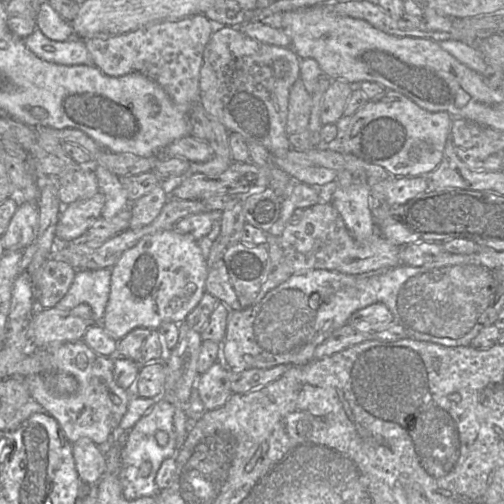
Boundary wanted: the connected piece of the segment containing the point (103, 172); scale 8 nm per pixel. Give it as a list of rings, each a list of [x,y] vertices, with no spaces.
[[[91,164],[97,177],[99,189],[105,195],[104,208],[101,218],[112,218],[131,205],[127,190],[121,182],[121,178],[102,165]]]

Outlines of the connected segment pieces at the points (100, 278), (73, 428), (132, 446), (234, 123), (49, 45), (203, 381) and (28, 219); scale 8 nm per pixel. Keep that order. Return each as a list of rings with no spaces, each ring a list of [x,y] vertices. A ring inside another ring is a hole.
[[[110,268],[97,270],[77,270],[69,290],[54,307],[61,310],[70,310],[80,304],[86,304],[92,310],[92,317],[95,323],[101,324],[110,295],[111,273],[112,272]]]
[[[83,340],[63,342],[44,349],[50,351],[56,359],[55,373],[66,373],[74,376],[78,381],[78,389],[71,395],[58,395],[51,387],[51,374],[33,374],[22,378],[31,397],[43,407],[45,413],[58,422],[69,442],[73,444],[80,438],[88,438],[96,445],[101,445],[117,432],[119,424],[127,411],[130,399],[129,392],[120,387],[114,378],[114,359],[121,356],[98,354]]]
[[[143,397],[143,398],[157,398],[158,401],[152,406],[152,408],[136,423],[136,425],[128,431],[128,433],[126,434],[126,444],[124,446],[124,448],[122,449],[122,452],[121,452],[121,470],[120,470],[120,474],[119,474],[119,478],[120,478],[120,481],[121,481],[121,485],[122,485],[122,492],[123,492],[123,496],[126,500],[128,501],[133,501],[133,500],[136,500],[136,499],[139,499],[139,498],[142,498],[142,497],[157,497],[158,495],[158,492],[160,491],[157,486],[156,486],[156,483],[155,483],[155,477],[157,475],[157,472],[162,464],[162,462],[165,460],[165,459],[168,459],[168,458],[175,458],[176,457],[176,439],[177,439],[177,435],[176,435],[176,431],[175,431],[175,428],[174,428],[174,425],[173,425],[173,417],[174,417],[174,414],[175,414],[175,411],[176,411],[176,406],[165,400],[163,397]],[[158,431],[163,431],[165,433],[167,433],[168,435],[168,441],[167,443],[165,444],[165,446],[159,446],[159,444],[157,443],[157,440],[155,438],[155,435]]]
[[[221,25],[214,30],[204,50],[198,102],[210,117],[217,118],[230,133],[238,133],[248,142],[260,144],[272,155],[284,154],[292,149],[286,123],[290,89],[299,74],[300,58],[290,47],[259,42],[242,33],[237,26]]]
[[[36,29],[22,39],[25,46],[37,57],[62,65],[93,65],[91,55],[83,40],[73,37],[67,41],[54,41]]]
[[[215,363],[199,374],[196,388],[206,411],[221,407],[232,396],[230,374],[226,364]]]
[[[21,202],[1,236],[5,250],[23,251],[35,240],[39,228],[39,213],[36,203]]]

